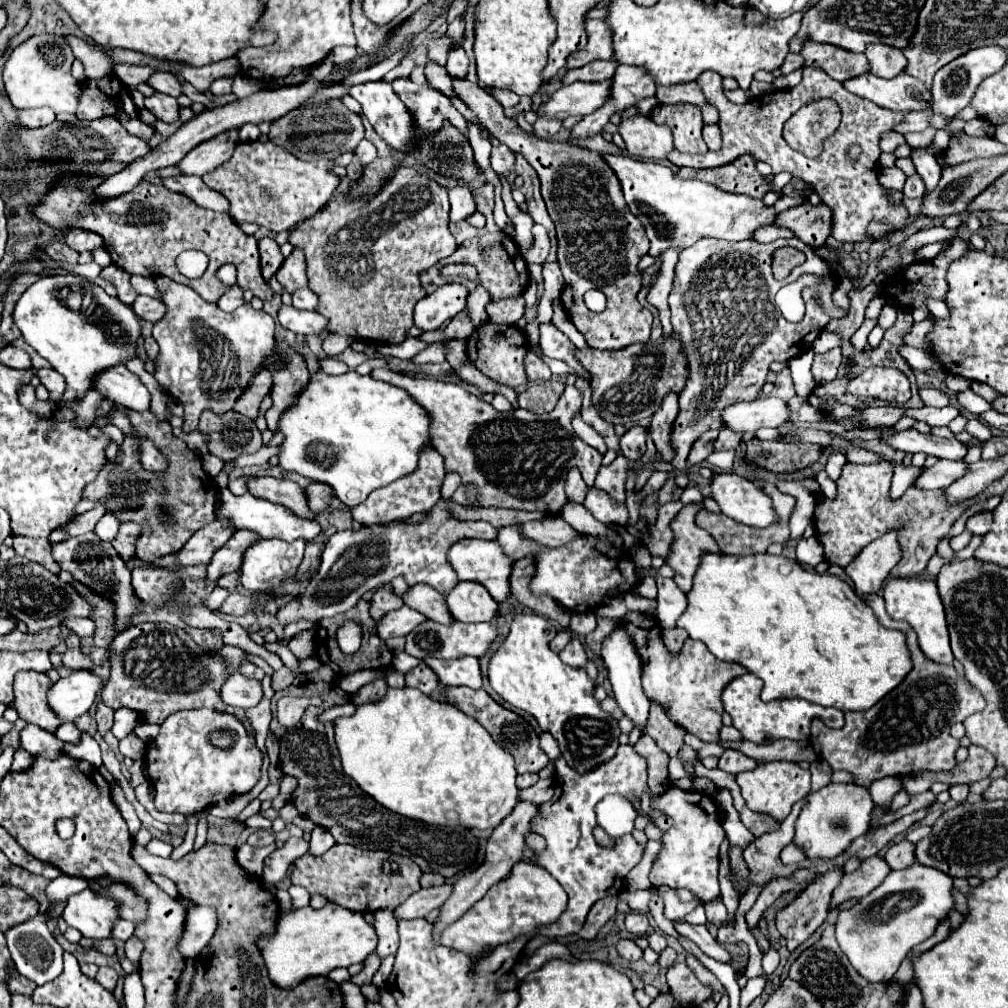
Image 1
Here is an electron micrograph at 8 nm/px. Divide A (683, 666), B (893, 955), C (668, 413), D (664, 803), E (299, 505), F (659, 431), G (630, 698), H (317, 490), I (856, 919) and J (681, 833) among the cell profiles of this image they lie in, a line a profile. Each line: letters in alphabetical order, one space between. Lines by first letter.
A
B I
C F
D J
E
G
H

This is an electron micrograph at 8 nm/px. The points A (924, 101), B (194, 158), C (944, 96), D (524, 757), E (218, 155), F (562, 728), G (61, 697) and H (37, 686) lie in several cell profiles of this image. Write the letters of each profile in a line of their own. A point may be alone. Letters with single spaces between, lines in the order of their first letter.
A
B E
C
D
F
G
H

